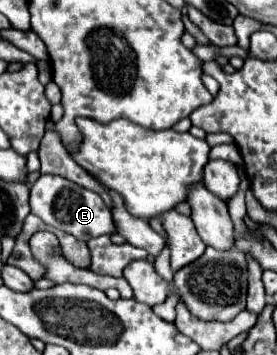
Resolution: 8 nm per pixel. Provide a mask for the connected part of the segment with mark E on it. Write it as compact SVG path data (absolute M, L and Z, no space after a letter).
M41 175L35 185L31 187L31 213L43 219L47 225L61 229L81 241L89 241L99 235L113 235L117 233L117 227L113 223L109 207L103 203L103 199L85 187L79 187L77 183L59 177L59 175Z

